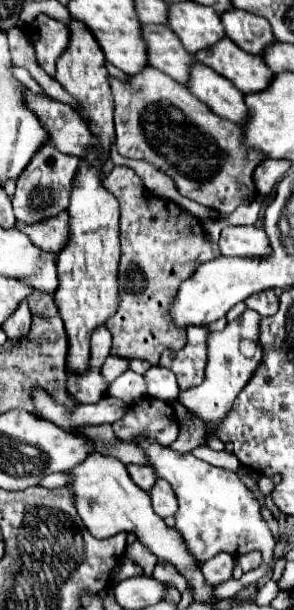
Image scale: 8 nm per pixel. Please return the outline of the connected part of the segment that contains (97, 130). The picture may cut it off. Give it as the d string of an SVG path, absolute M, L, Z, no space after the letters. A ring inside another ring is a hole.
M77 19L69 21L69 45L67 51L57 59L57 73L55 79L63 85L63 89L77 97L77 101L83 107L83 117L89 123L89 127L93 129L93 135L97 135L97 139L101 141L103 147L103 161L109 157L109 147L111 141L115 137L115 127L113 127L113 97L111 97L111 87L109 87L109 73L105 67L105 55L97 43L97 39L93 37L93 33L87 29L87 25L83 25Z

